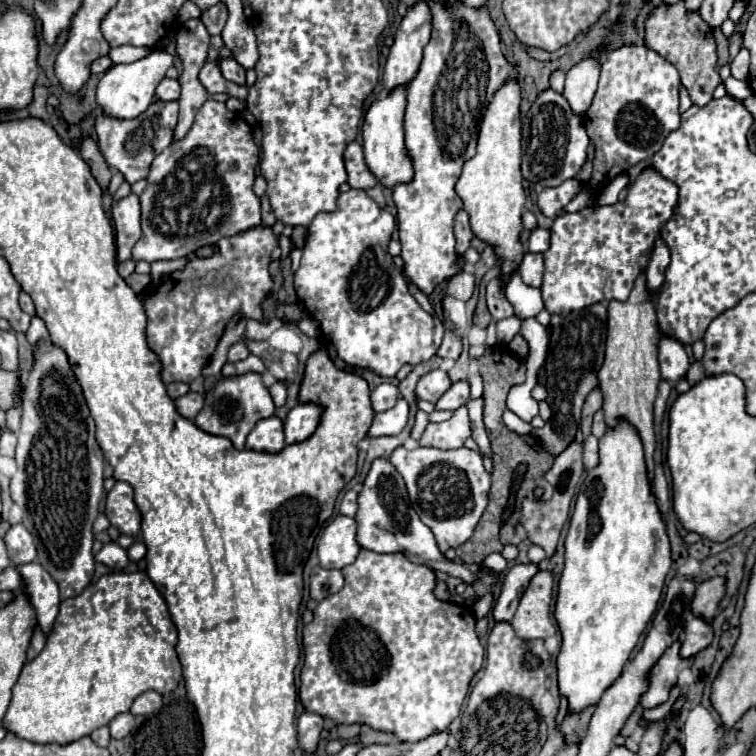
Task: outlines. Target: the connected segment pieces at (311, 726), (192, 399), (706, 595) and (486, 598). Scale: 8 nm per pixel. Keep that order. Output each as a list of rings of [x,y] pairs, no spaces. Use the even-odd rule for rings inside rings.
[[[303,713],[297,719],[297,733],[299,733],[297,741],[305,753],[317,751],[321,729],[323,729],[323,717],[317,713]]]
[[[189,391],[187,395],[175,399],[175,407],[177,407],[177,411],[179,411],[181,417],[193,421],[195,415],[197,415],[197,413],[201,411],[201,407],[203,407],[203,395]]]
[[[713,577],[697,585],[691,601],[693,617],[701,617],[705,623],[711,623],[715,619],[719,601],[725,597],[725,583],[725,577]]]
[[[485,593],[485,595],[473,605],[473,613],[475,613],[477,619],[483,619],[483,617],[491,611],[491,607],[493,607],[493,599],[495,599],[493,593]]]

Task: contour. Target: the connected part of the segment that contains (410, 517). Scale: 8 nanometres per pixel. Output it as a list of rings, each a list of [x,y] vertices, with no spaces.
[[[375,459],[371,465],[371,471],[363,483],[363,489],[357,499],[357,543],[363,549],[375,551],[375,553],[403,553],[407,559],[419,565],[427,565],[435,571],[443,571],[451,577],[459,577],[465,583],[475,583],[479,577],[477,573],[469,571],[463,563],[455,563],[445,559],[445,555],[439,551],[433,531],[419,519],[415,509],[411,507],[403,477],[395,471],[395,467],[389,463],[389,459]]]

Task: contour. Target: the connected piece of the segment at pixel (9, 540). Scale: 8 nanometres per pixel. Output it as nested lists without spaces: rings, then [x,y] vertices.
[[[17,523],[13,525],[7,535],[5,535],[5,543],[7,543],[7,551],[9,551],[9,559],[19,565],[19,563],[31,563],[37,557],[35,551],[35,543],[31,539],[31,533],[25,529],[25,525]]]

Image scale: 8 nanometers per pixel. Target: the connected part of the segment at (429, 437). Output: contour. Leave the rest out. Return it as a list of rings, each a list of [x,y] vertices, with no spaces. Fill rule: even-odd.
[[[459,407],[449,421],[429,423],[423,437],[419,439],[419,445],[435,449],[459,449],[469,437],[471,429],[469,429],[467,407]]]

